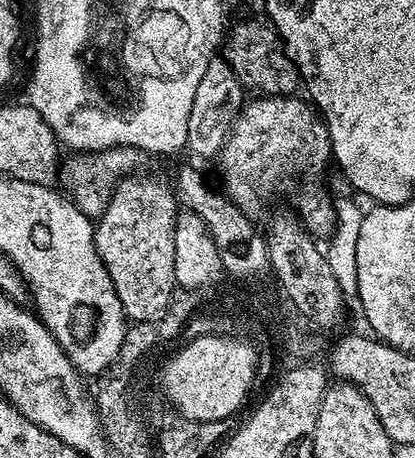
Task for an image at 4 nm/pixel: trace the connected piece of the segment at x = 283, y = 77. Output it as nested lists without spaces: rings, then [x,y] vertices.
[[[249,17],[239,22],[233,29],[230,28],[223,43],[223,57],[231,65],[236,79],[240,81],[244,90],[253,89],[255,93],[264,95],[279,95],[282,97],[294,96],[301,87],[300,75],[289,55],[278,46],[280,36],[276,30],[264,20],[257,21]]]

